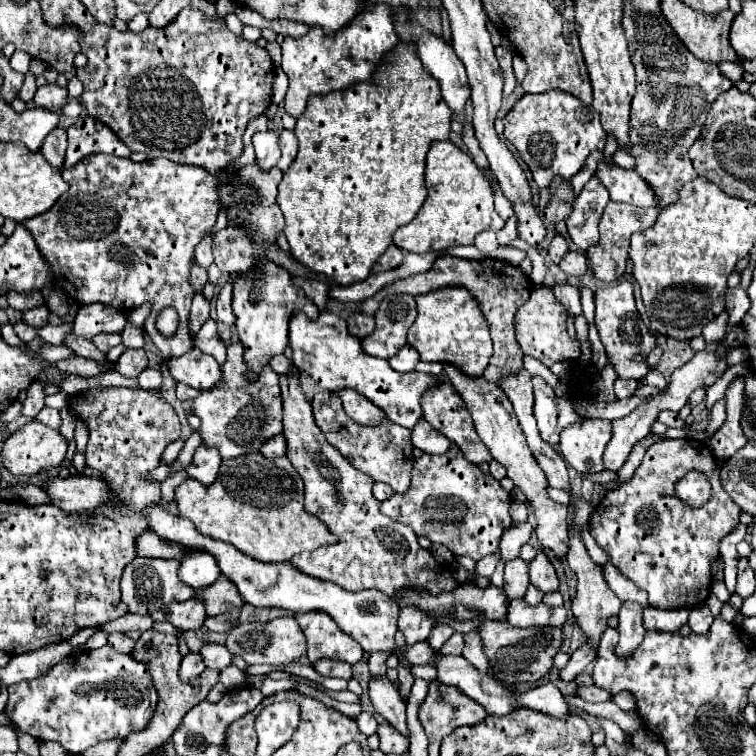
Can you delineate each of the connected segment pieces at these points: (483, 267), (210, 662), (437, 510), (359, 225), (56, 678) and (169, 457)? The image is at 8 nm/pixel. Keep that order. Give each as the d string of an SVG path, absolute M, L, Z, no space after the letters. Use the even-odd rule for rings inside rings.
M442 256L442 258L438 258L438 262L434 262L434 266L426 274L416 274L414 278L394 282L392 286L382 288L378 294L384 296L388 290L394 294L404 292L404 294L418 296L418 294L426 294L426 292L432 292L436 288L446 288L446 286L466 288L474 296L478 306L482 308L482 314L486 316L492 344L494 344L494 356L490 360L490 366L484 372L484 378L498 384L498 378L502 378L502 374L506 374L506 370L522 370L522 360L518 357L521 354L523 359L523 353L520 347L518 349L513 324L516 310L526 302L526 298L530 294L530 282L516 266L508 266L508 264L496 262L496 260L476 262L476 260L464 260L464 258L454 258L454 256Z
M206 644L206 646L200 650L200 654L202 654L202 658L204 658L206 668L218 670L218 672L232 664L232 654L230 654L222 644Z
M452 444L442 456L422 454L416 458L410 488L404 494L392 494L382 500L380 512L410 526L416 536L426 536L430 542L444 544L456 556L462 554L480 560L486 554L498 552L502 532L512 524L508 514L510 504L512 498L500 482L480 472L476 464L466 462L458 446Z
M398 42L396 50L390 54L388 62L378 68L378 72L374 76L374 84L360 82L360 84L350 86L348 90L332 92L332 94L326 94L326 96L310 96L304 114L296 122L294 134L296 134L298 146L300 146L298 156L292 162L292 166L288 168L288 172L284 174L284 178L278 186L278 204L280 204L284 218L286 218L284 234L288 238L290 252L292 252L294 260L300 262L302 266L306 266L310 272L324 274L326 278L332 278L340 286L350 286L354 282L362 282L370 276L374 262L392 244L392 234L396 232L396 228L412 222L414 216L418 214L420 206L424 204L426 194L428 194L426 184L424 184L426 152L428 152L432 140L448 140L448 136L450 136L450 108L442 100L442 94L438 90L438 82L434 82L434 78L430 74L426 74L422 62L418 62L418 56L414 56L414 46L406 46L406 42Z
M102 646L98 650L86 650L86 652L74 652L70 658L64 658L58 662L58 666L52 666L46 674L30 680L30 682L18 682L8 688L8 704L4 712L8 714L10 722L16 730L30 734L36 740L54 740L58 742L68 754L80 754L82 750L104 742L104 740L116 740L126 738L134 730L142 730L146 722L150 722L150 714L154 714L154 706L158 702L154 684L150 682L150 672L146 670L144 662L136 662L128 654L116 652L112 646Z
M176 440L174 444L170 444L170 446L164 450L164 454L162 454L162 462L164 462L164 464L172 464L172 462L176 460L178 452L182 450L182 446L184 446L182 440Z

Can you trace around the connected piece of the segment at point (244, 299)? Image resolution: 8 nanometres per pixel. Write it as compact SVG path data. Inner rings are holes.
M262 262L258 270L250 270L250 274L238 276L238 286L234 288L234 300L232 300L232 312L236 316L236 330L238 338L244 346L244 362L248 366L248 382L254 382L262 368L270 362L272 356L284 354L288 348L288 322L296 312L304 312L310 320L320 316L318 306L310 302L302 290L298 290L290 282L290 274L282 270L280 266L274 266L272 262Z

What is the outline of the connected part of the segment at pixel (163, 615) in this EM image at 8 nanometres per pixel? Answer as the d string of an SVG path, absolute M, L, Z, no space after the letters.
M190 598L186 602L170 602L152 614L154 622L170 622L182 630L198 630L206 620L206 608L200 598Z

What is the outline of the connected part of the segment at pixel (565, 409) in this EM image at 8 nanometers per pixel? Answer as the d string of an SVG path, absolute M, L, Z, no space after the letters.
M532 376L532 386L534 386L534 416L538 420L538 430L550 446L558 446L560 432L570 424L584 422L586 418L574 410L568 398L556 396L544 378Z

